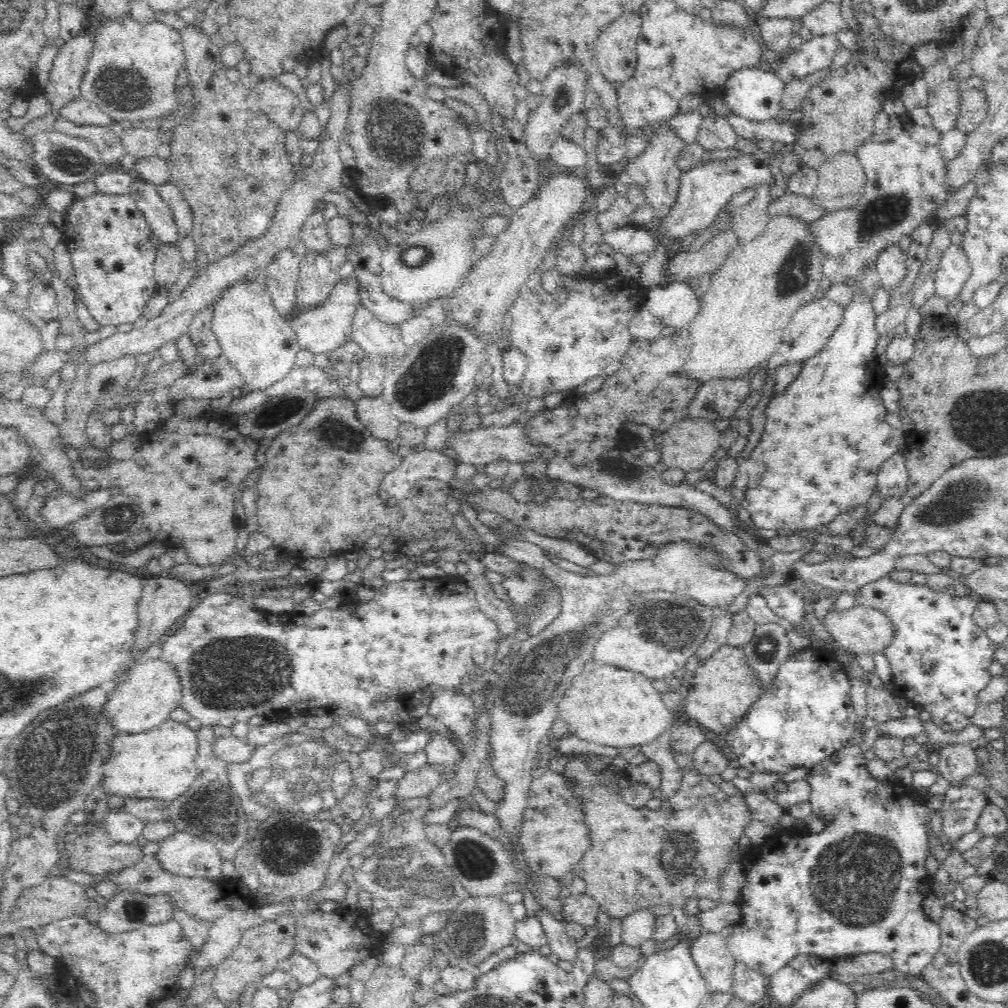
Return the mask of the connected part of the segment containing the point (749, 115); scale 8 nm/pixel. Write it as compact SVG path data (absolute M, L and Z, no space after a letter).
M751 67L734 72L726 87L726 96L723 100L728 104L734 115L758 122L778 119L783 107L782 99L787 84L775 72L769 72L762 67Z

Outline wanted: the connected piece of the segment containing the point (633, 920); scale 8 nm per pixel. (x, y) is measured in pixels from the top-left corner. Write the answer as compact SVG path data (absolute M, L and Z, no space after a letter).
M640 909L629 914L621 922L622 942L628 945L642 945L653 938L657 918L651 909Z

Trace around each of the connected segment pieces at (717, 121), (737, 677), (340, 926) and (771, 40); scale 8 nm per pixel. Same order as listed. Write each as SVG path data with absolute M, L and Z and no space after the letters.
M711 116L704 118L695 142L704 150L726 150L734 148L737 137L728 117Z
M724 643L705 659L690 678L683 712L691 722L700 724L708 733L720 738L741 725L744 714L759 699L759 683L741 648Z
M340 909L326 913L324 910L301 911L295 918L295 950L316 961L322 977L335 979L347 970L370 957L378 957L380 946L384 942L384 934L374 932L369 920L369 912L358 916L343 914Z
M764 17L758 20L760 38L764 45L778 56L782 56L789 48L792 31L792 18L790 17Z

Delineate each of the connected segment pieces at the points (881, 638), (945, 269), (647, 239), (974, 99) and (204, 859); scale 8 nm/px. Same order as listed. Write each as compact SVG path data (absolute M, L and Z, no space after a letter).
M857 605L849 610L840 610L832 607L819 620L822 628L828 632L828 636L834 640L835 644L855 655L880 653L892 638L890 621L884 613L874 608Z
M950 243L942 253L935 276L935 294L954 300L971 273L971 264L964 247Z
M630 224L604 233L604 242L629 257L656 250L656 235L649 227L637 228Z
M964 86L961 102L961 114L956 128L967 133L975 130L987 118L988 96L980 86Z
M178 831L160 841L161 847L156 852L158 859L164 863L166 869L187 877L217 879L222 876L222 855L218 844L210 839L199 837L184 831Z

